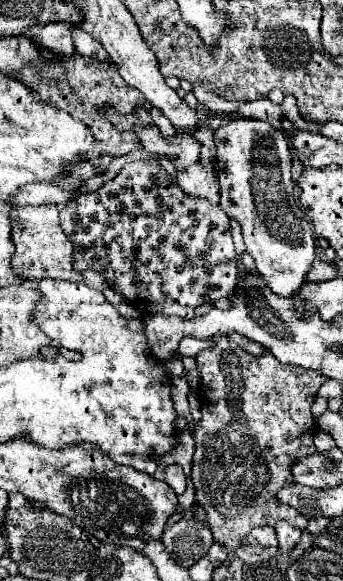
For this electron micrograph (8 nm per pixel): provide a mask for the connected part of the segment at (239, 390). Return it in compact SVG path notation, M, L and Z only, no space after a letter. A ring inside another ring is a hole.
M211 337L211 341L215 343L215 347L197 355L197 369L201 373L203 419L195 431L197 449L193 455L195 461L191 479L195 485L195 499L199 501L199 505L203 505L209 517L209 527L213 531L215 541L223 543L229 555L233 555L241 545L241 539L255 525L273 527L279 519L285 519L291 525L305 529L307 521L303 517L297 517L297 511L293 507L281 505L275 499L275 493L281 487L293 483L293 475L289 469L291 463L299 457L315 453L313 435L317 433L317 427L311 415L311 403L315 401L315 395L323 385L325 377L319 371L283 365L275 361L271 353L253 357L245 349L235 347L229 337Z

